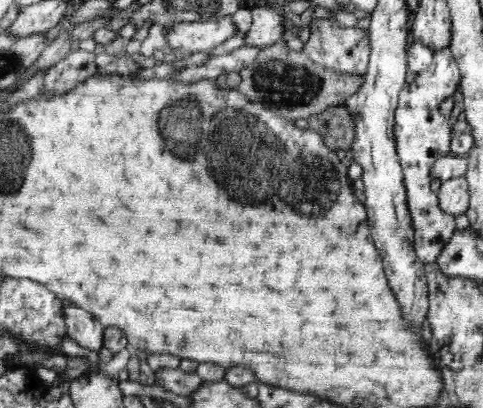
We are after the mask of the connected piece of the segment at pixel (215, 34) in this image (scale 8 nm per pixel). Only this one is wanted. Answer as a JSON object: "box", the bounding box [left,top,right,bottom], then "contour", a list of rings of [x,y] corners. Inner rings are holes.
{"box":[165,16,236,56],"contour":[[[225,16],[204,22],[177,23],[174,29],[167,31],[165,40],[171,50],[179,50],[187,56],[213,50],[236,32],[231,17]]]}

